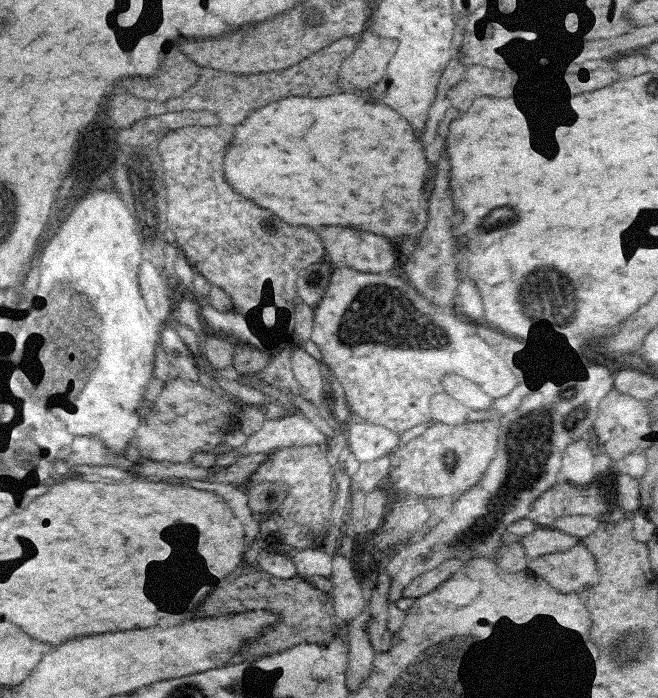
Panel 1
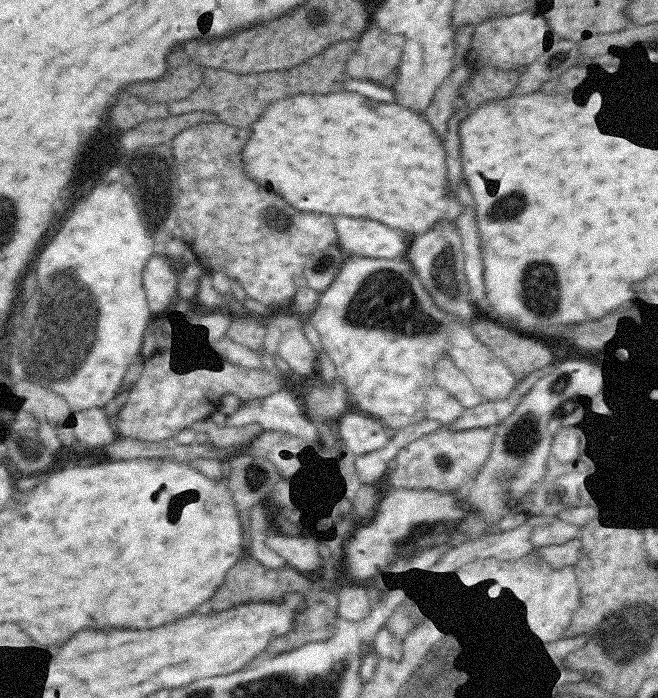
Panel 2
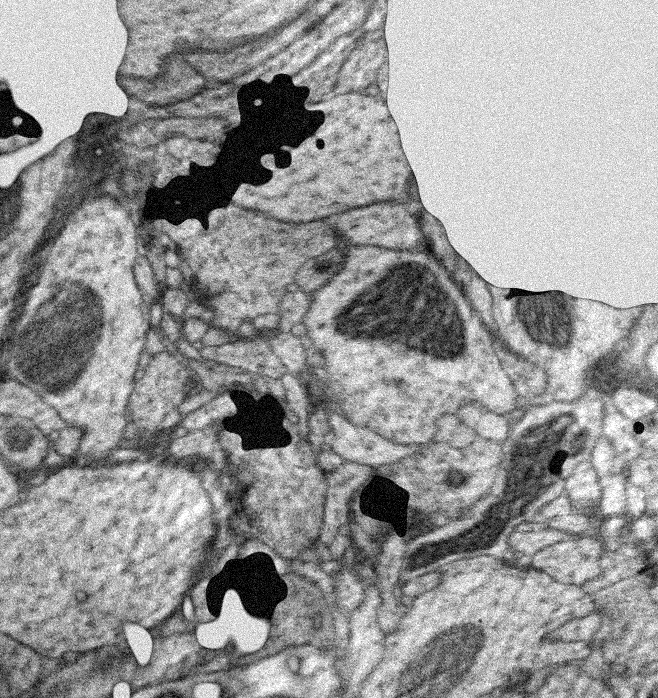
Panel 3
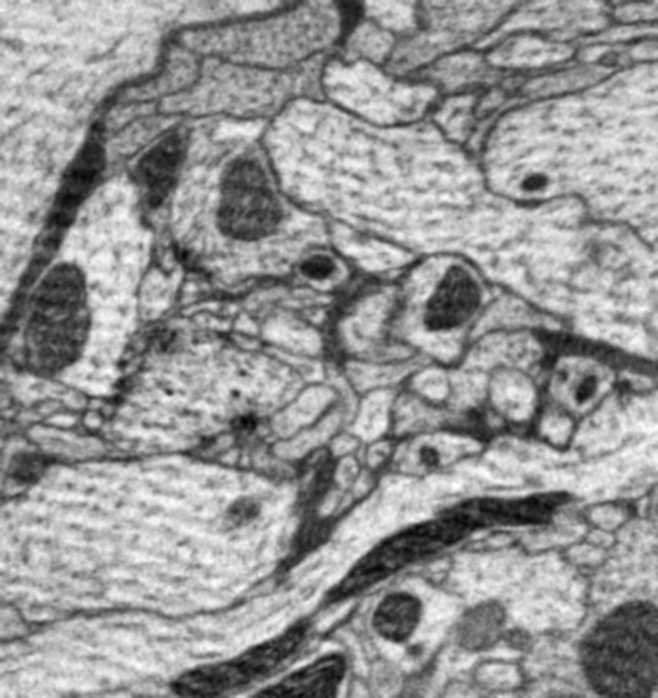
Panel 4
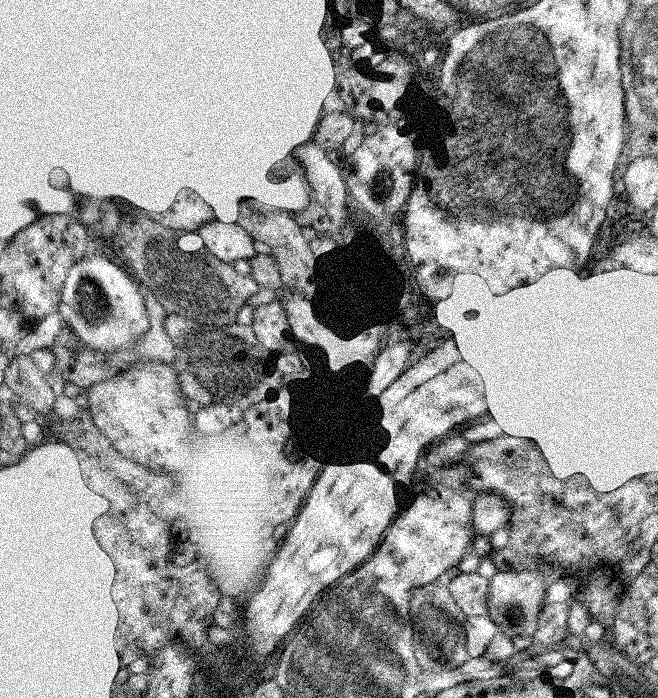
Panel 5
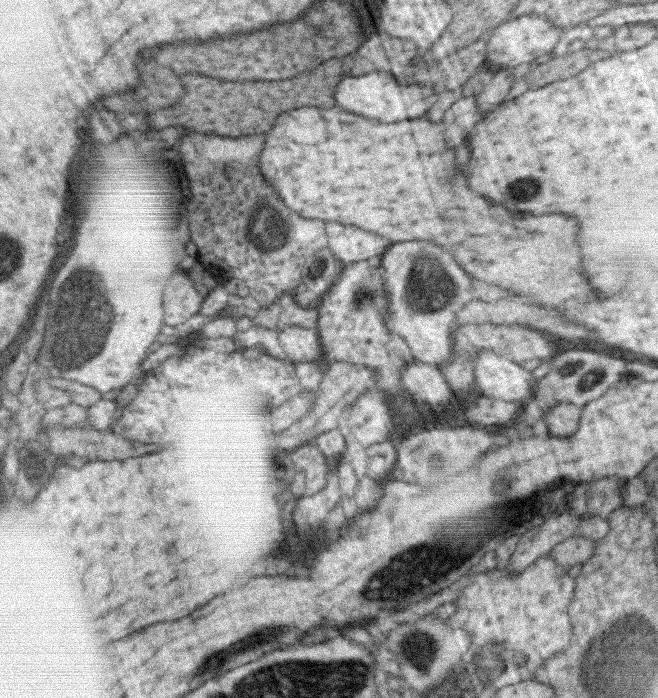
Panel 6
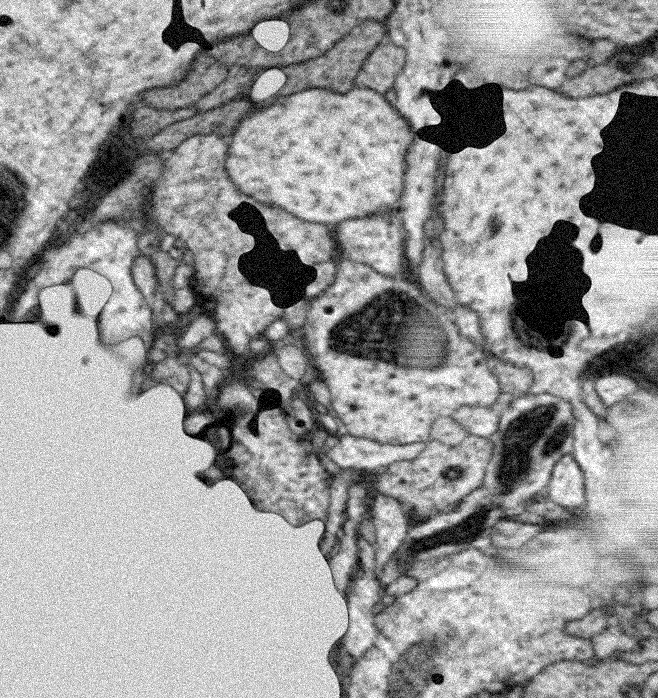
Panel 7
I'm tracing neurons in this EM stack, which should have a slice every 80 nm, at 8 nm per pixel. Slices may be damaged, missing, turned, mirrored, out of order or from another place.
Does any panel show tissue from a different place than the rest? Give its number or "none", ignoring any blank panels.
5

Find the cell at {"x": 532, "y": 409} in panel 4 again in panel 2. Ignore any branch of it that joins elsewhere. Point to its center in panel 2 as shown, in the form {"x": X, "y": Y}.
{"x": 377, "y": 325}

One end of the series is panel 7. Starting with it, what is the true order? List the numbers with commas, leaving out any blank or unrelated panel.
7, 3, 1, 2, 6, 4

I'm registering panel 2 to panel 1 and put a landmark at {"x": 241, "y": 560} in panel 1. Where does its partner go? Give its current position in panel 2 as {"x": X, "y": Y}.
{"x": 233, "y": 554}

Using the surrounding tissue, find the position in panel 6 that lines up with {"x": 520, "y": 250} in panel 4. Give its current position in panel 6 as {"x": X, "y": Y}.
{"x": 510, "y": 256}

